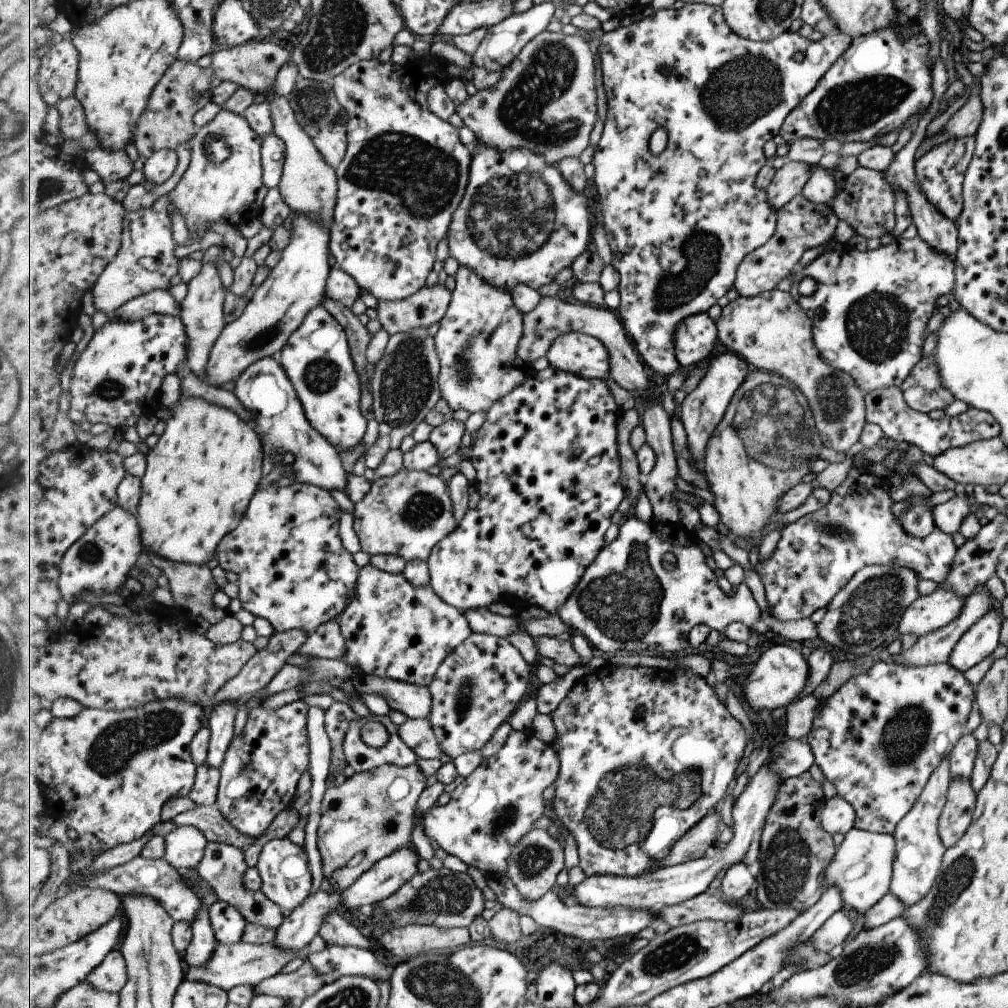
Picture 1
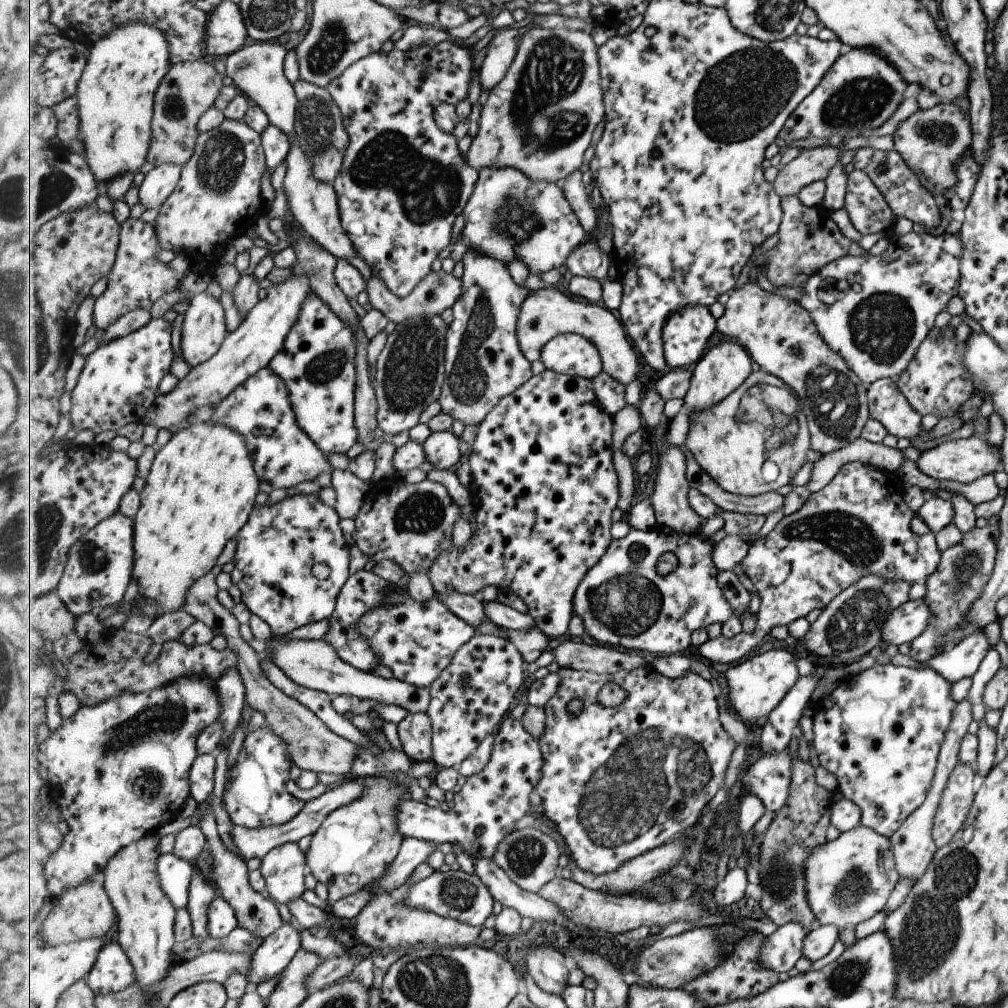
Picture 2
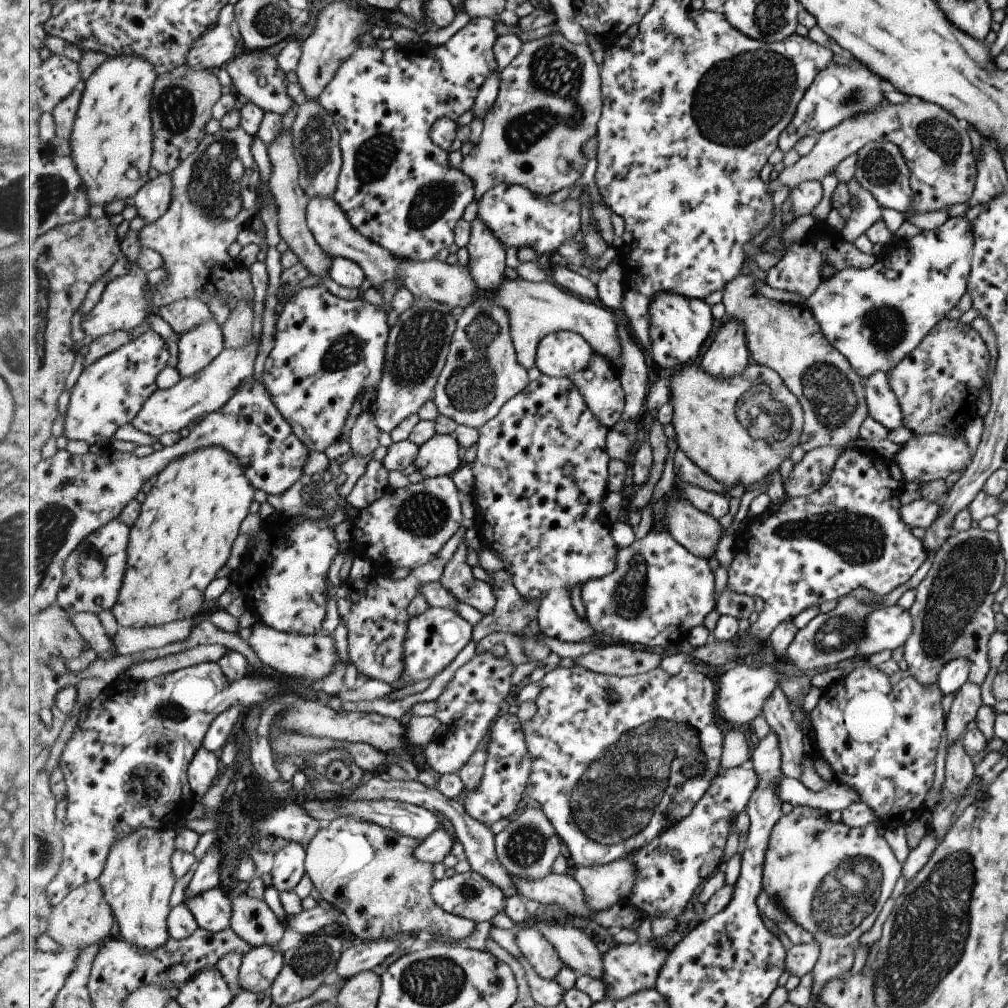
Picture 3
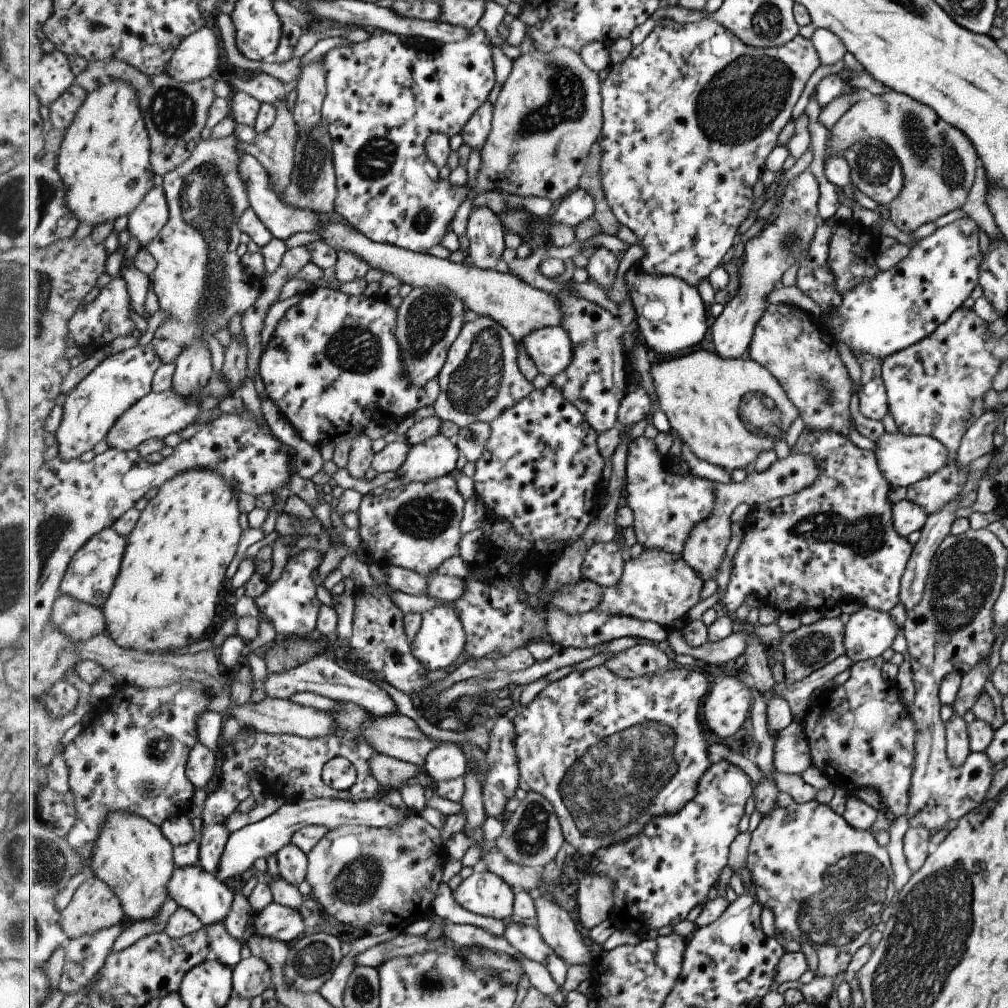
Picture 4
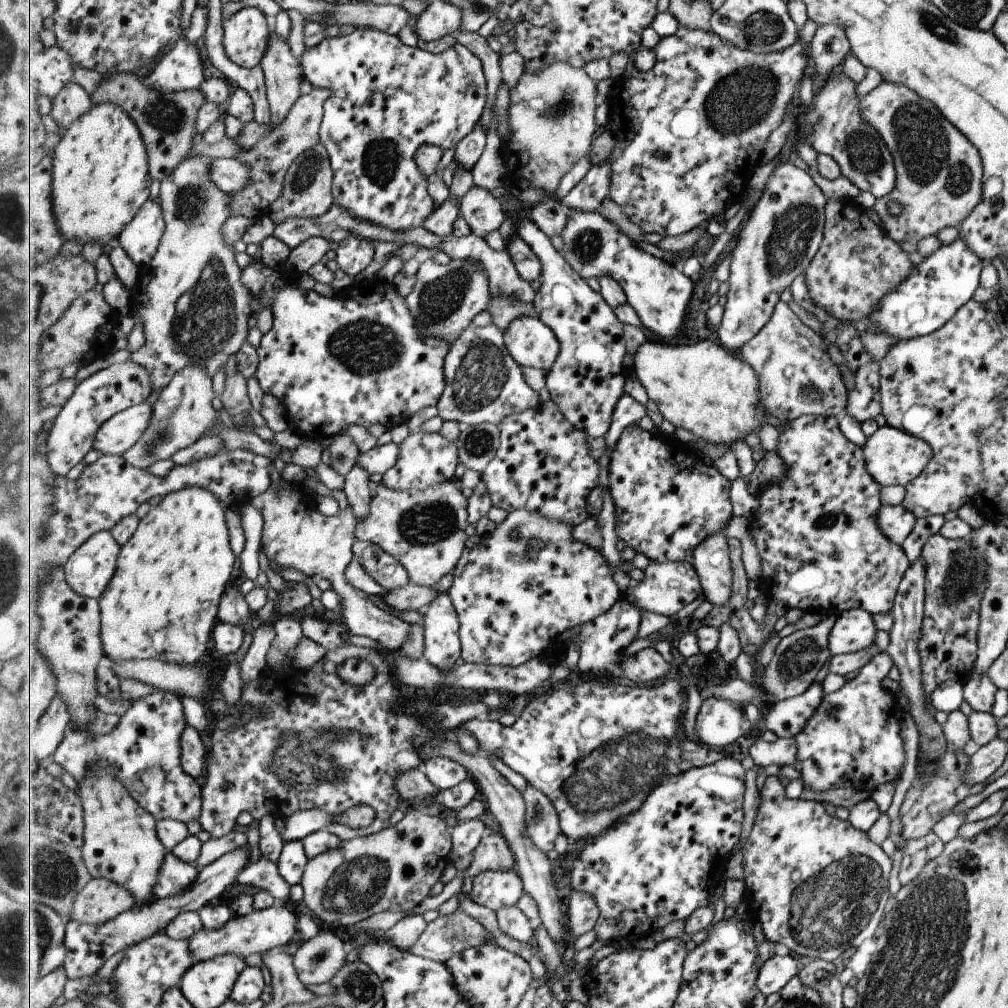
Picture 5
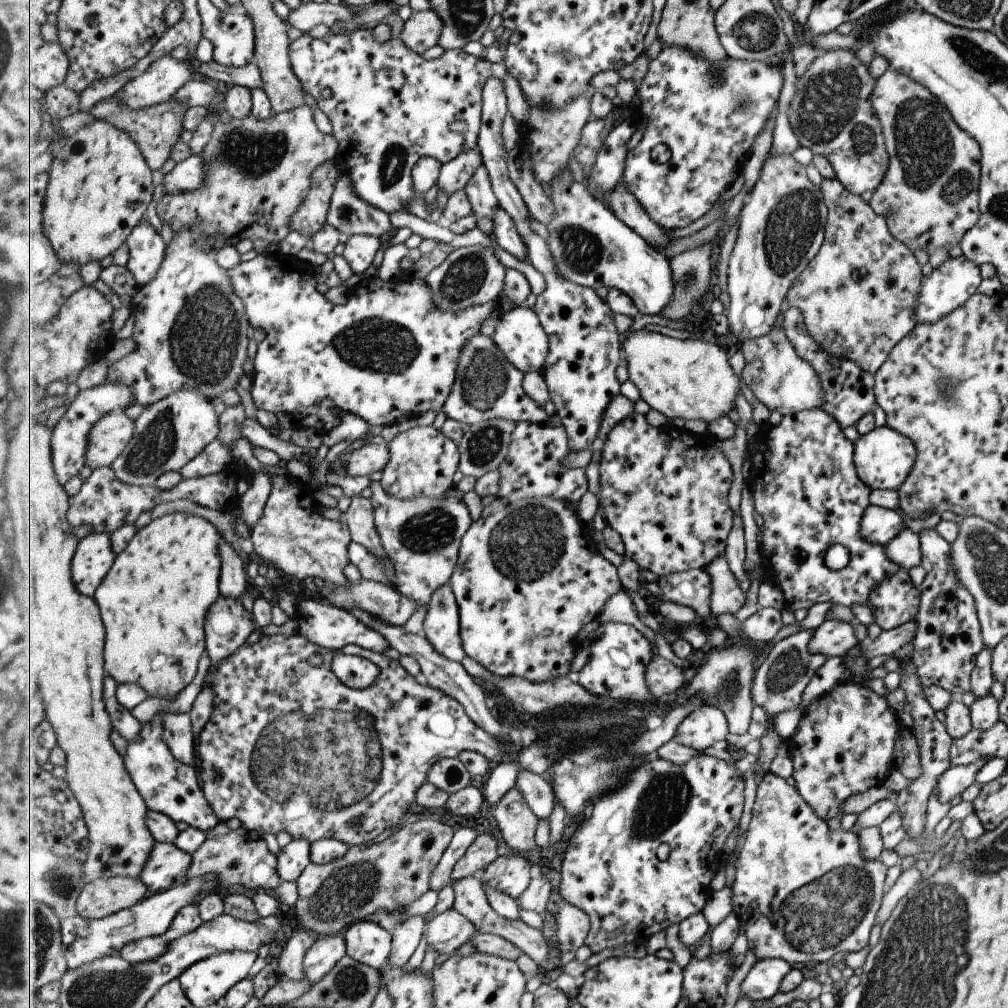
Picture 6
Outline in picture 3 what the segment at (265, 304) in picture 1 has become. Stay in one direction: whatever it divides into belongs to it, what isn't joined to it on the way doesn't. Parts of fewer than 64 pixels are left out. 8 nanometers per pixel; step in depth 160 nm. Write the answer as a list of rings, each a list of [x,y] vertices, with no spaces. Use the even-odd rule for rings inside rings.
[[[253,343],[242,349],[226,348],[201,373],[182,378],[181,382],[171,388],[158,388],[146,400],[146,404],[131,424],[149,436],[159,437],[171,432],[177,434],[192,424],[193,420],[221,410],[235,396],[245,380],[254,376],[257,352],[259,346]]]

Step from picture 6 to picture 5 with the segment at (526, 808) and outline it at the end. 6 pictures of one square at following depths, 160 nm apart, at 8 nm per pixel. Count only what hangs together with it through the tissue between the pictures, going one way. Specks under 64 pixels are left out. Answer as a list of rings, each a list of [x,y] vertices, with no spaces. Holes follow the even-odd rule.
[[[443,738],[430,741],[420,749],[420,753],[426,760],[439,756],[448,757],[468,768],[471,778],[478,782],[480,790],[486,796],[488,808],[496,818],[496,825],[500,828],[500,834],[505,837],[514,852],[517,871],[522,876],[525,893],[530,894],[539,905],[541,924],[547,927],[549,934],[555,940],[565,940],[563,934],[567,934],[567,931],[563,928],[562,900],[557,896],[557,888],[555,888],[555,882],[553,882],[551,860],[546,852],[541,850],[527,834],[527,805],[521,792],[505,776],[501,775],[501,772],[493,766],[493,762],[487,754],[482,753],[481,756],[467,754],[456,740]]]

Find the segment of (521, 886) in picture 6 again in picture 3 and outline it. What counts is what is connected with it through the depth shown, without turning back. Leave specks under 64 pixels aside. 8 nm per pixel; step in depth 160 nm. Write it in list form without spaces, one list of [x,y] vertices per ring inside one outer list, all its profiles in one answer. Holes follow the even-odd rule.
[[[471,870],[466,873],[454,874],[436,881],[432,889],[435,902],[439,903],[447,912],[473,922],[491,922],[501,910],[505,910],[507,896],[504,890],[485,878],[482,874]]]

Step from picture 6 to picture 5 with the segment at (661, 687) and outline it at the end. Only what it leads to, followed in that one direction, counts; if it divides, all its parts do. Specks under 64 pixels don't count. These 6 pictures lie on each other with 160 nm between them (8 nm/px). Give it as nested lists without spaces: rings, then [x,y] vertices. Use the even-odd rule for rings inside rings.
[[[655,648],[642,649],[631,655],[623,664],[625,676],[639,686],[647,686],[669,674],[671,663],[667,662]]]

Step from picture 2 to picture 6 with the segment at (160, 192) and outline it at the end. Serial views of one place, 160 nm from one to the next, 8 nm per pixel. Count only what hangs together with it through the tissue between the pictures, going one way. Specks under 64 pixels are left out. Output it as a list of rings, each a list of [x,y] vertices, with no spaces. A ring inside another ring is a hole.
[[[143,220],[126,242],[130,248],[129,270],[133,273],[139,288],[155,280],[168,250],[155,228]],[[166,250],[166,251],[165,251]]]

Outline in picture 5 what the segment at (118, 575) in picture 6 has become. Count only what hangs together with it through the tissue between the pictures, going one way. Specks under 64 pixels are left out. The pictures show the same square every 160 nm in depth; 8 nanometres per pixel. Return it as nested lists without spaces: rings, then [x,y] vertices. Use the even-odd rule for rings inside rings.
[[[201,487],[167,495],[140,520],[131,540],[122,547],[118,569],[106,592],[98,599],[102,610],[102,639],[108,659],[157,659],[176,665],[197,665],[205,656],[214,632],[223,595],[232,581],[237,555],[231,546],[227,504]]]

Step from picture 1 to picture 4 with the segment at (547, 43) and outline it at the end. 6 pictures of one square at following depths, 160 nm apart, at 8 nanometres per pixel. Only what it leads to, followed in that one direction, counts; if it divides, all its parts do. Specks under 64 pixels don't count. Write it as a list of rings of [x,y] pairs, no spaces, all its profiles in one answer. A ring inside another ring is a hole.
[[[559,47],[551,53],[532,48],[514,60],[511,76],[494,104],[491,134],[480,152],[481,169],[471,187],[475,196],[487,191],[501,191],[520,197],[545,197],[556,204],[569,197],[580,188],[587,156],[602,137],[602,100],[599,74],[586,65],[581,54],[569,47]]]

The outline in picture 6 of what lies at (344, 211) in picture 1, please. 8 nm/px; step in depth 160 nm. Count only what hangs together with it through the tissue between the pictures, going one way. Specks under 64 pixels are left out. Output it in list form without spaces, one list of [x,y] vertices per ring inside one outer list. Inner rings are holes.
[[[368,29],[321,38],[304,33],[291,43],[290,55],[302,87],[329,118],[332,134],[339,141],[338,156],[334,161],[340,166],[341,174],[352,178],[359,196],[389,214],[405,211],[406,202],[417,195],[412,169],[421,158],[436,158],[444,164],[478,148],[484,86],[493,77],[505,78],[505,72],[508,72],[503,60],[491,63],[462,49],[446,51],[438,59],[425,60],[407,48],[399,36],[387,43],[378,43]]]

